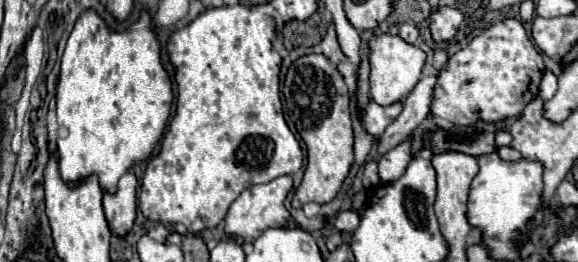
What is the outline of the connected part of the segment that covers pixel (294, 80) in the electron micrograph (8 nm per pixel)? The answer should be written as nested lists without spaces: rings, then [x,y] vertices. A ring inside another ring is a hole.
[[[303,55],[291,63],[283,81],[283,97],[297,133],[307,145],[307,169],[291,205],[301,209],[305,203],[329,203],[341,189],[353,163],[353,129],[349,111],[349,91],[337,67],[325,55]]]

